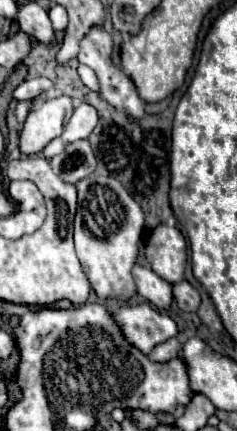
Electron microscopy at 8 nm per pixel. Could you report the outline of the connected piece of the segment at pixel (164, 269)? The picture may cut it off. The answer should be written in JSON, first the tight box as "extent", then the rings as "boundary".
{"extent":[146,224,186,284],"boundary":[[[160,224],[146,242],[146,258],[152,270],[170,284],[184,280],[186,240],[178,228]]]}

